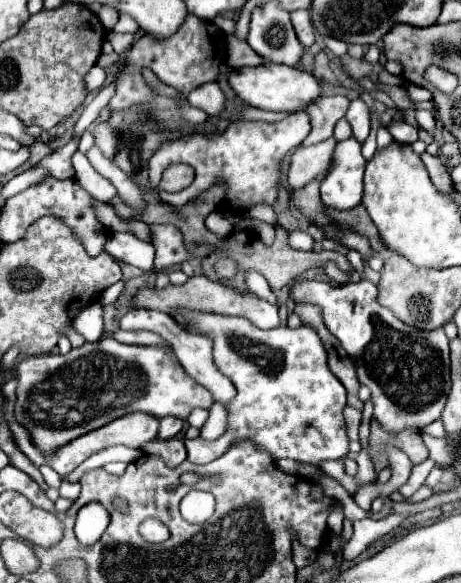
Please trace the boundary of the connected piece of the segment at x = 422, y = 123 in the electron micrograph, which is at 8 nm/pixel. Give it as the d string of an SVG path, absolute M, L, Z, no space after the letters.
M416 110L416 120L420 128L429 131L435 127L435 119L430 111Z

